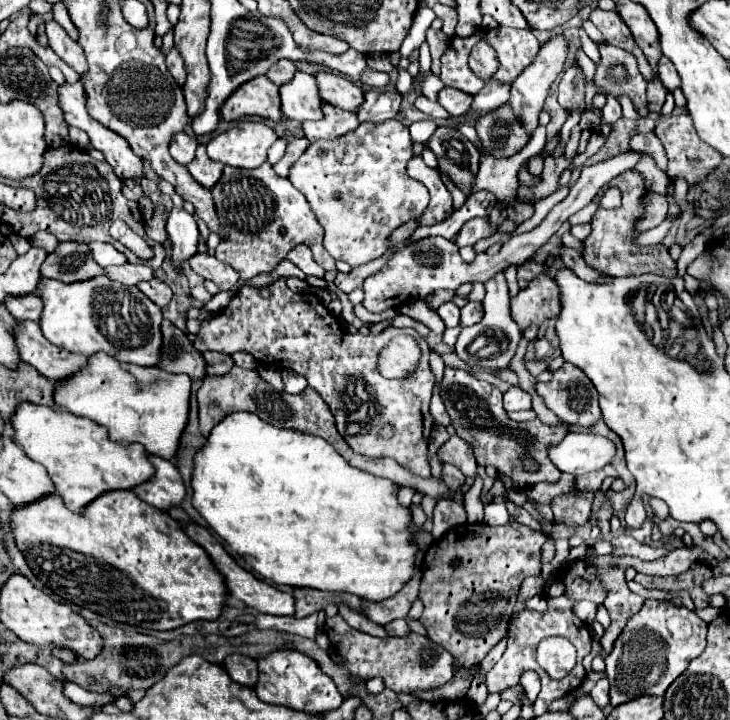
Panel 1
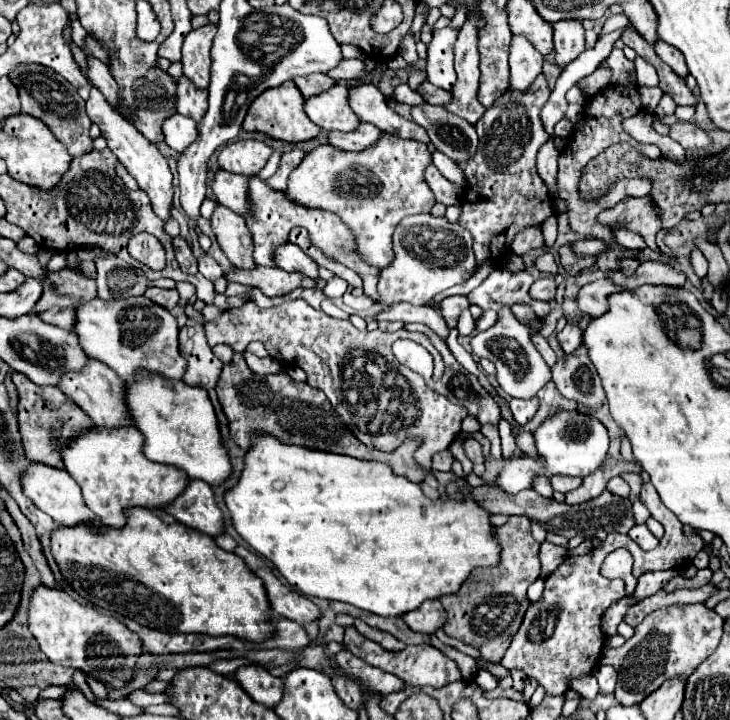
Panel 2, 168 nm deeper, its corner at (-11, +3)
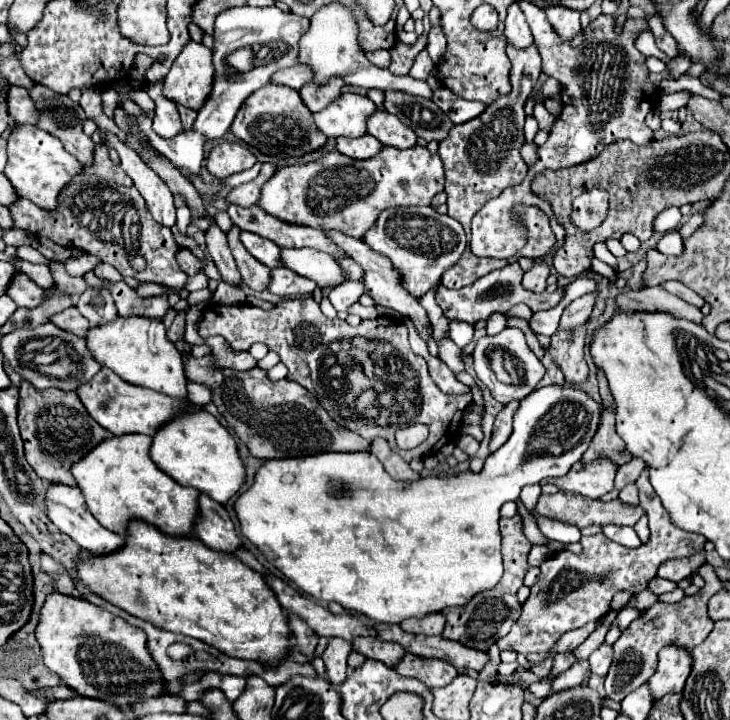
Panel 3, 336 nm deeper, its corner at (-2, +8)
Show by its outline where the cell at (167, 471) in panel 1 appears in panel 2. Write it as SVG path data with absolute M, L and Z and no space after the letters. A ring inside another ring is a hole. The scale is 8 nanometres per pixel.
M189 479L183 495L177 495L163 509L187 527L199 529L207 535L223 533L223 515L215 505L213 491L201 479Z

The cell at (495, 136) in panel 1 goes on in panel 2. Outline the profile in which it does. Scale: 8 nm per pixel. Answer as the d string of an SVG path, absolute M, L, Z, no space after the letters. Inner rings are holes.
M539 75L527 91L523 91L523 93L509 91L509 93L501 95L485 111L485 115L475 123L475 129L479 135L479 147L477 147L475 159L471 159L471 163L459 163L459 167L463 169L463 173L471 185L463 195L467 201L461 203L463 213L459 217L459 225L471 233L473 251L475 257L479 259L479 263L483 259L503 257L505 253L509 253L509 245L511 245L515 233L519 233L521 229L525 229L529 225L543 225L543 221L555 213L553 203L549 201L547 187L535 169L535 157L537 157L539 147L551 139L541 121L541 109L547 103L549 93L551 93L551 89L547 87L545 77Z

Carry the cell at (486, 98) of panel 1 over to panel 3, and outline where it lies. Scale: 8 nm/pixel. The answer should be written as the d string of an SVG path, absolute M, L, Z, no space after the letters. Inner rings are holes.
M512 2L508 6L508 16L506 16L506 30L504 30L506 38L510 44L518 46L518 48L526 48L530 46L534 40L532 40L532 32L528 28L528 22L518 6L518 2Z

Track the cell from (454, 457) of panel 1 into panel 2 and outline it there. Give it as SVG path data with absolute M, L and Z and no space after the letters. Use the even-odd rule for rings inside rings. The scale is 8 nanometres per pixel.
M465 439L463 443L465 455L473 461L473 463L483 463L483 453L481 453L481 445L475 439Z

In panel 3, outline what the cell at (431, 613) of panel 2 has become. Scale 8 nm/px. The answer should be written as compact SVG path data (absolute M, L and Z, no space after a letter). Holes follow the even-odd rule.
M430 614L430 618L408 618L406 622L402 622L402 630L410 632L410 634L442 634L446 624L444 614Z

